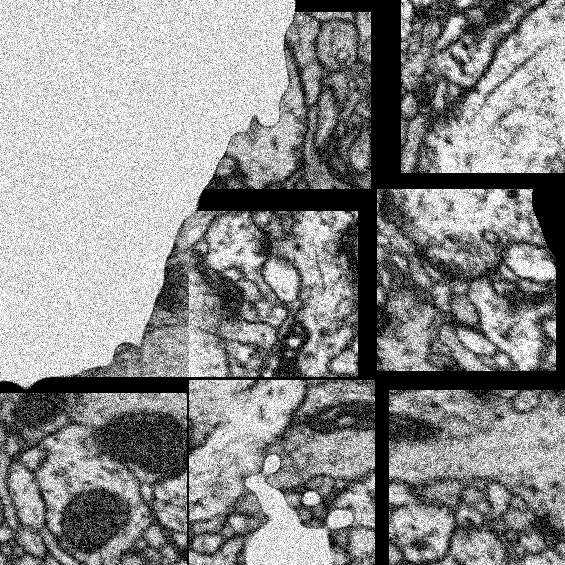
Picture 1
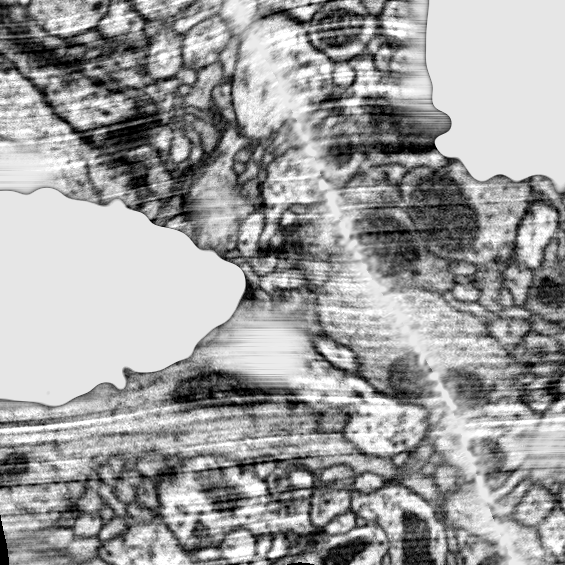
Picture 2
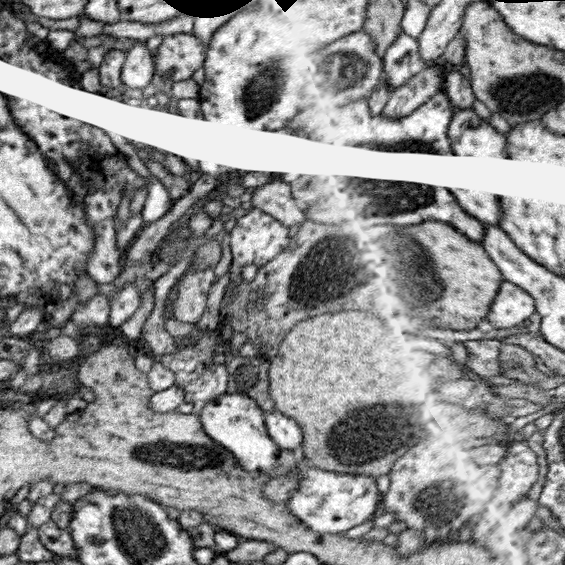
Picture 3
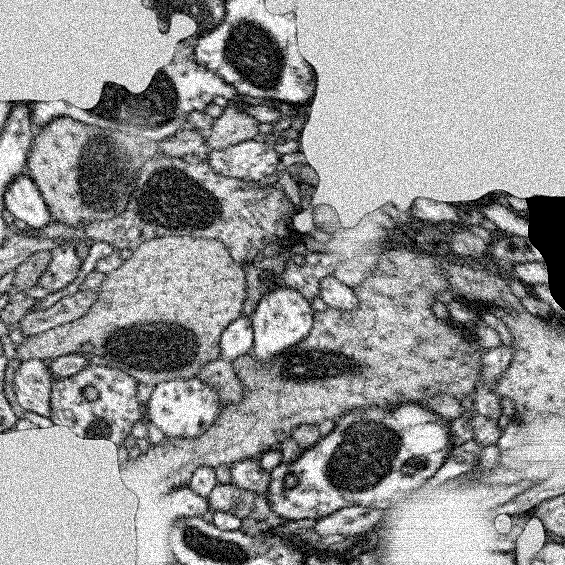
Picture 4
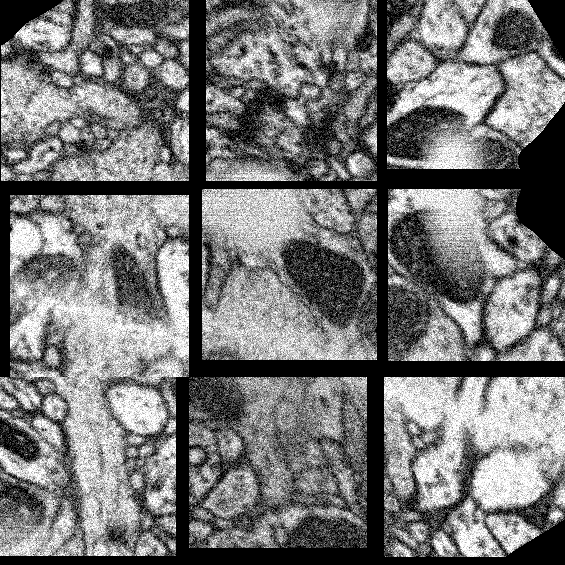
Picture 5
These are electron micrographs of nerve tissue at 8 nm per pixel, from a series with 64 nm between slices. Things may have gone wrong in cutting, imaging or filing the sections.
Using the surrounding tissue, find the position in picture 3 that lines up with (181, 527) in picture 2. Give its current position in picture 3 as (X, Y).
(91, 557)

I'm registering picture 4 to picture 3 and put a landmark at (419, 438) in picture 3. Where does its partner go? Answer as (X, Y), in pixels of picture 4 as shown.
(116, 363)

